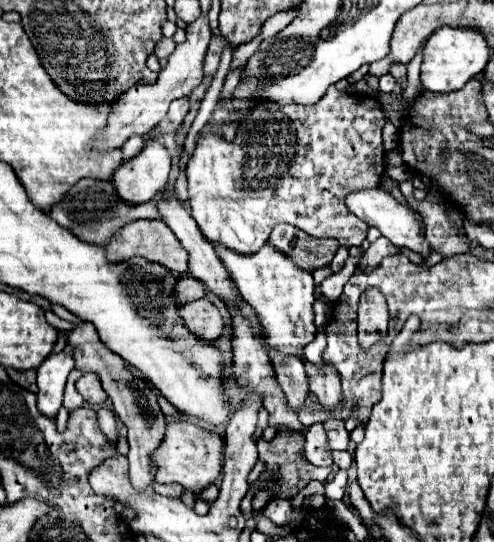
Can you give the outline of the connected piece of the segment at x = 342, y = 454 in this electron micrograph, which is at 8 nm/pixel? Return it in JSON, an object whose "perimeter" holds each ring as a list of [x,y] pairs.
{"perimeter":[[[330,449],[330,453],[332,453],[332,461],[334,461],[334,465],[338,467],[338,469],[348,469],[350,467],[350,463],[352,463],[352,457],[350,457],[350,453],[348,451],[334,451],[334,449]]]}

